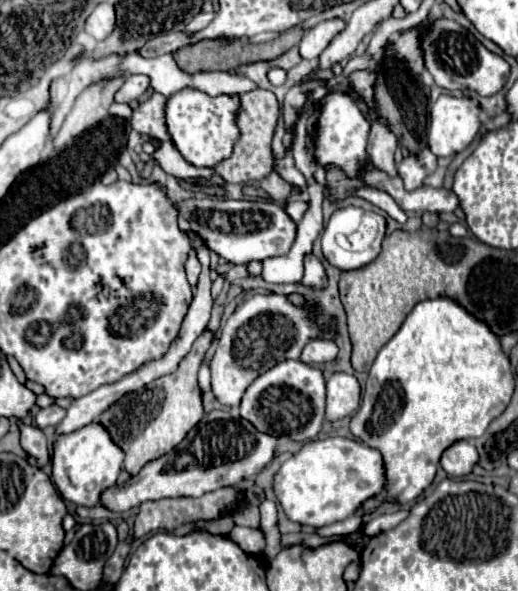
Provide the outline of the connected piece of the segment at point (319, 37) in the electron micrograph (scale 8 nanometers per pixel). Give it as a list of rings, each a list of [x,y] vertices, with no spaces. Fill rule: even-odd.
[[[329,19],[323,23],[317,23],[315,27],[307,29],[307,33],[303,35],[299,49],[301,49],[301,57],[303,59],[317,59],[323,49],[345,29],[345,21],[343,19]]]

